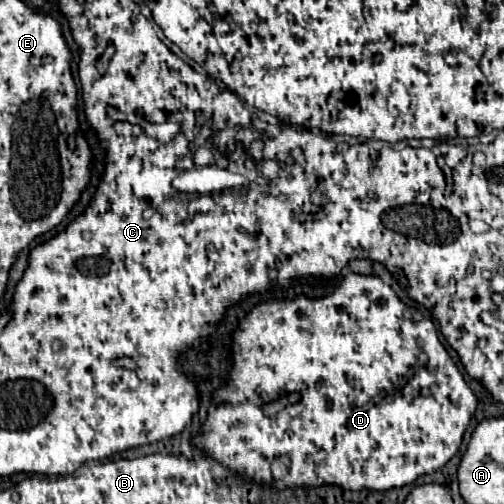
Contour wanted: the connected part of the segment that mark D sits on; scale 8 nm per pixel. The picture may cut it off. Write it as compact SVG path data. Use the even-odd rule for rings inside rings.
M348 273L340 285L322 299L308 299L304 295L292 299L292 301L266 301L258 307L254 307L246 319L242 319L238 331L234 333L234 357L232 357L232 371L230 381L224 389L214 393L214 403L208 409L208 419L204 423L204 431L194 439L196 447L200 447L204 453L214 457L218 463L244 473L248 479L254 481L266 481L276 485L276 479L272 477L272 463L278 459L288 469L284 477L286 487L294 485L338 485L342 489L358 491L358 489L372 489L372 491L386 491L392 487L402 487L408 483L414 483L416 477L434 473L436 469L444 467L458 451L464 431L470 423L472 413L476 411L476 397L472 389L466 385L462 373L454 365L452 357L444 349L444 345L438 339L438 333L434 329L434 323L426 319L418 309L408 309L394 293L390 285L386 285L376 275L356 275ZM418 351L426 355L426 363L416 367ZM280 401L280 411L272 417L266 417L262 407L268 403Z

